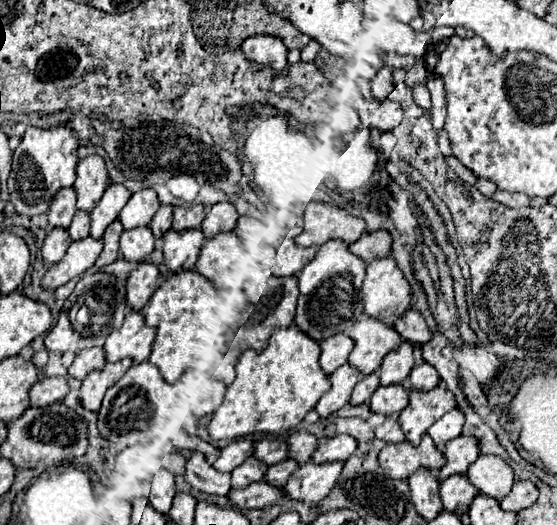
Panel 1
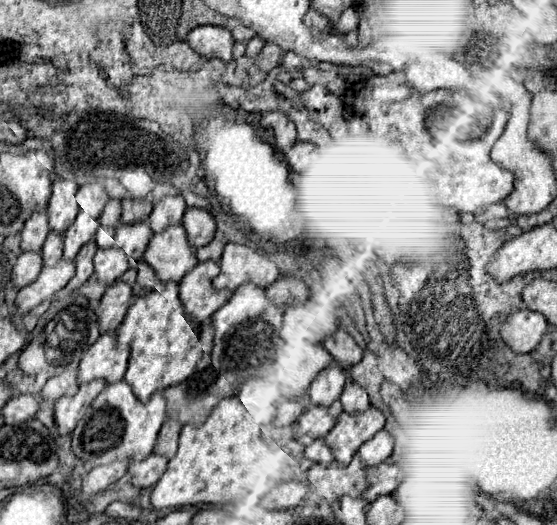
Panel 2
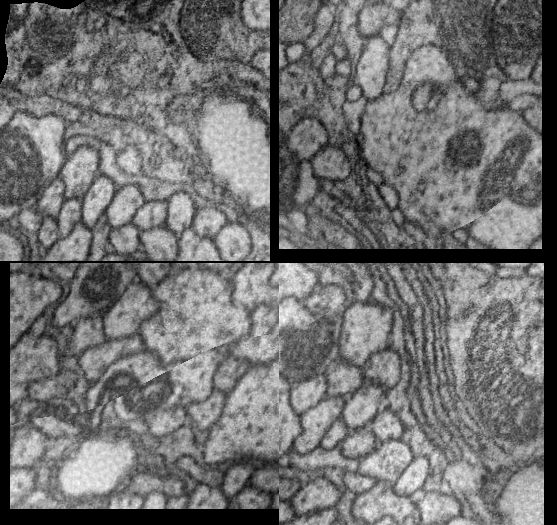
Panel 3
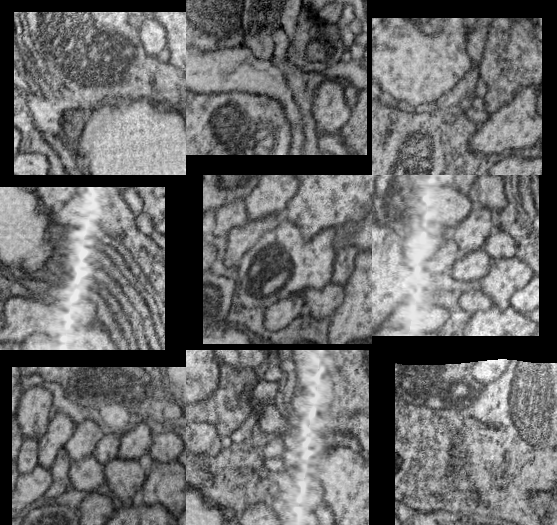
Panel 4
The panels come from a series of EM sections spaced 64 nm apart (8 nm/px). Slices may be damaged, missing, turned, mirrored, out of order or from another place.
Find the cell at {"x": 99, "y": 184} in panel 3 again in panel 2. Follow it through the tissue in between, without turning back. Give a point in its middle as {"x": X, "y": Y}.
{"x": 84, "y": 232}

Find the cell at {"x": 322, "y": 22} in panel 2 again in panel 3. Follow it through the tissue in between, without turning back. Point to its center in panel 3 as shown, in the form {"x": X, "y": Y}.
{"x": 373, "y": 17}

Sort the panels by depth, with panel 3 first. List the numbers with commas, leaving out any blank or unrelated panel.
3, 4, 1, 2

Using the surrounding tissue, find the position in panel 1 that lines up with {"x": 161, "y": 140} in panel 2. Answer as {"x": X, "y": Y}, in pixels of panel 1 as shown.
{"x": 213, "y": 150}

